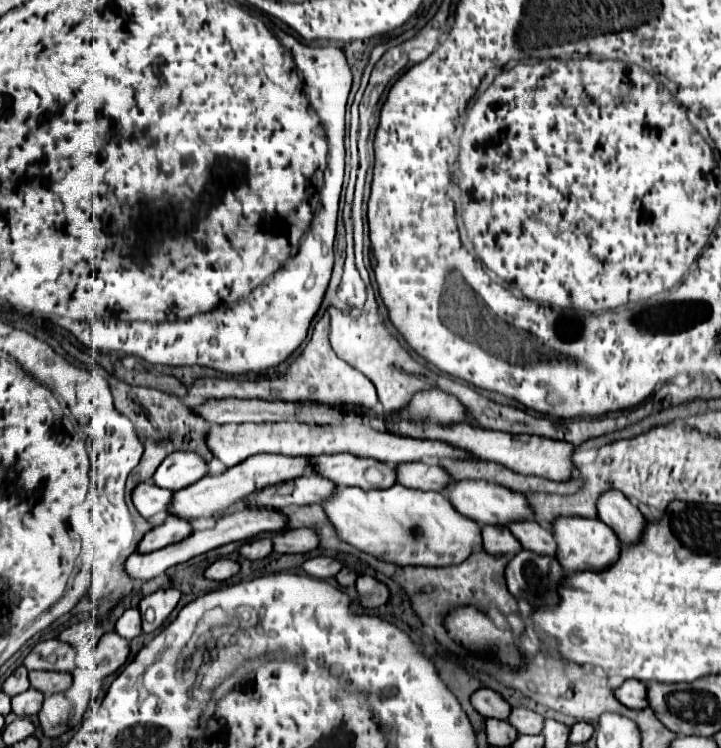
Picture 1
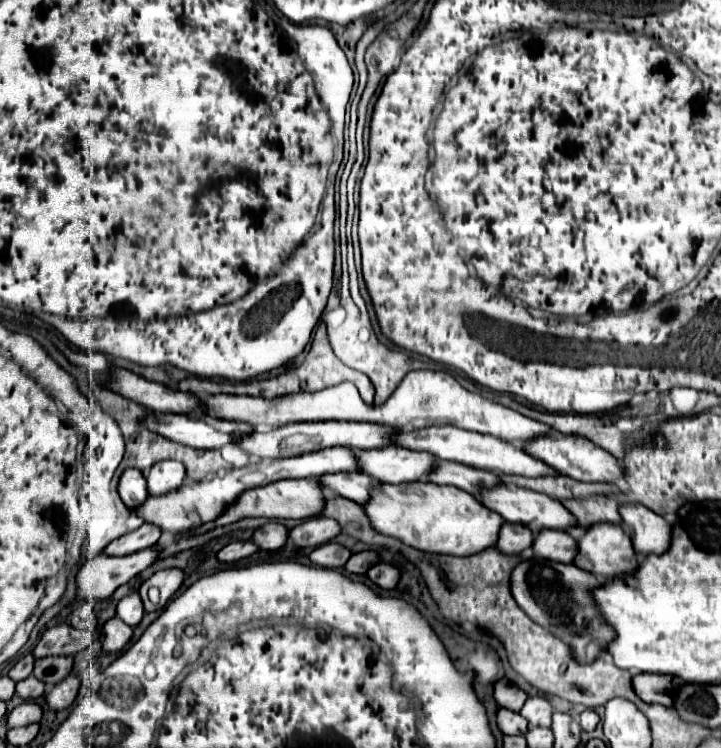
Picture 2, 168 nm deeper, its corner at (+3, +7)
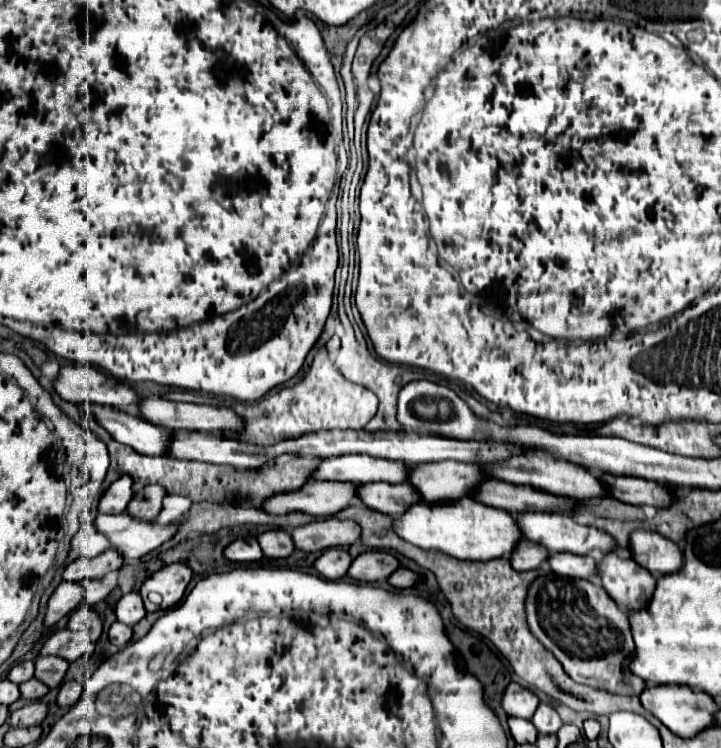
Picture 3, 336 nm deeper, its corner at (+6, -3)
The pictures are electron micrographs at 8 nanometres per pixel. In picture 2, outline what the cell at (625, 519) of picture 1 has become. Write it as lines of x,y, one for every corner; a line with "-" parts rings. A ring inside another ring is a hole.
623,504
619,514
623,518
623,530
631,536
639,556
667,552
667,544
671,544
671,524
663,516
643,504

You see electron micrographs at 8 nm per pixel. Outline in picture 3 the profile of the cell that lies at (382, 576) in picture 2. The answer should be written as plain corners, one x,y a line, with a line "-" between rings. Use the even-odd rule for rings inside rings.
398,568
396,574
392,574
392,576
388,578
388,584
394,586
394,588
398,588
398,590
402,590
402,588
410,588
410,586
414,586
416,580
418,580
418,576
416,576
412,570

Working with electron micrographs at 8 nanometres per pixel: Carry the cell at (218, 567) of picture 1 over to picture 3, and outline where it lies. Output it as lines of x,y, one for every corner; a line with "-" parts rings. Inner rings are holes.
238,538
238,540
234,540
232,544
226,546
224,556
232,562
254,562
254,560
262,558
262,550
260,550
256,540

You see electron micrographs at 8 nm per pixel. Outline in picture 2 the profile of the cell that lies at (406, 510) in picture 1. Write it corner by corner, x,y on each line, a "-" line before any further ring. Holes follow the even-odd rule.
431,482
411,484
379,484
371,492
371,500
365,504
365,512
373,528
381,534
395,536
407,546
423,552
471,556
489,546
495,546
503,518
489,508
483,508
473,494
451,486
439,486

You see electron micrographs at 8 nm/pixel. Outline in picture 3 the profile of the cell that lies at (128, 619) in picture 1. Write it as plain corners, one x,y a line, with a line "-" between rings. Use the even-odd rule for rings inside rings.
130,592
130,594
122,596
120,602
116,604
116,616
126,626
134,626
136,622
140,622
146,616
146,610
144,610
140,594

